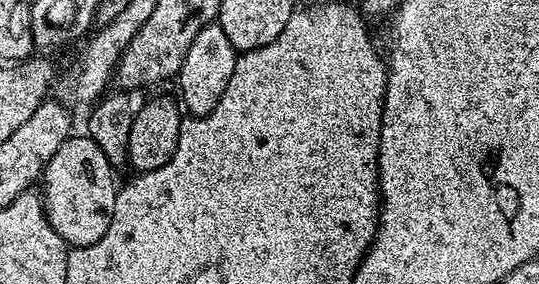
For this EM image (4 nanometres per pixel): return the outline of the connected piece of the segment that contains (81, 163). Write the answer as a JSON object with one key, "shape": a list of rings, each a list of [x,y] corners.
{"shape":[[[88,135],[68,137],[65,143],[61,143],[61,147],[57,147],[57,155],[53,155],[53,159],[49,159],[43,168],[43,210],[47,213],[53,231],[57,231],[57,235],[61,235],[68,246],[92,245],[101,239],[101,235],[105,235],[105,231],[109,231],[117,192],[111,170],[113,164],[110,159]]]}

